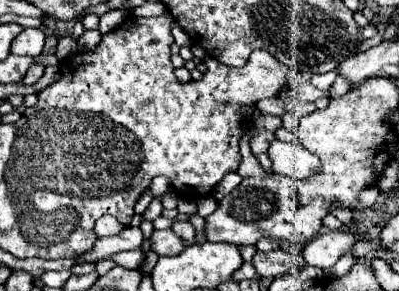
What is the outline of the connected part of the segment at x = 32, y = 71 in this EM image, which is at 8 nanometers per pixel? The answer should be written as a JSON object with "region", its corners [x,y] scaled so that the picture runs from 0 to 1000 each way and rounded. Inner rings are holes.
{"region":[[[78,223],[78,230],[73,230],[73,251],[53,271],[53,285],[58,285],[58,292],[83,292],[83,285],[93,285],[103,265],[108,265],[108,223]]]}

